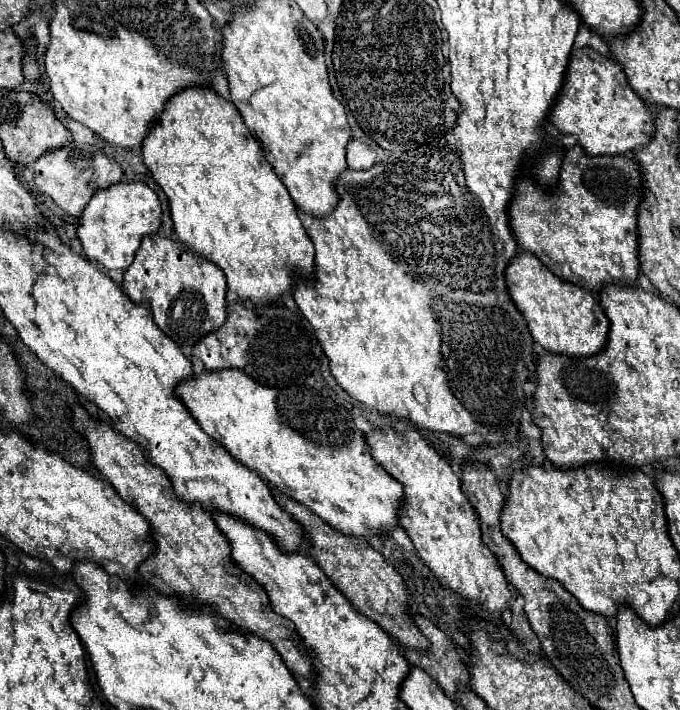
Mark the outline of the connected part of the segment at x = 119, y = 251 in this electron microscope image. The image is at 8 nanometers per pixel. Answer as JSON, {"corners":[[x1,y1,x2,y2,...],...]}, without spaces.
{"corners":[[116,183,114,187,94,193,78,223,78,239,84,255,106,269,128,269,142,237,158,233,162,207,158,195,146,183]]}

